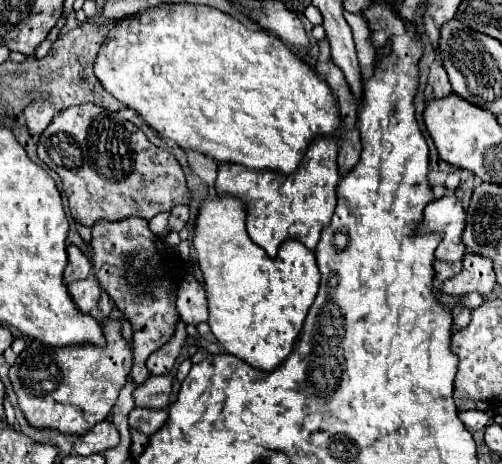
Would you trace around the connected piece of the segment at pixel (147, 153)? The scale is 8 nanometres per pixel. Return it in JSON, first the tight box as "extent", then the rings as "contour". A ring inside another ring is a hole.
{"extent":[38,104,190,226],"contour":[[[80,104],[58,112],[44,134],[40,134],[38,158],[62,178],[70,212],[74,220],[84,226],[94,226],[98,220],[118,222],[118,218],[130,216],[150,220],[160,212],[170,212],[174,206],[190,202],[190,192],[178,160],[170,152],[150,144],[144,132],[132,122],[122,120],[118,112],[110,112],[98,104]]]}

